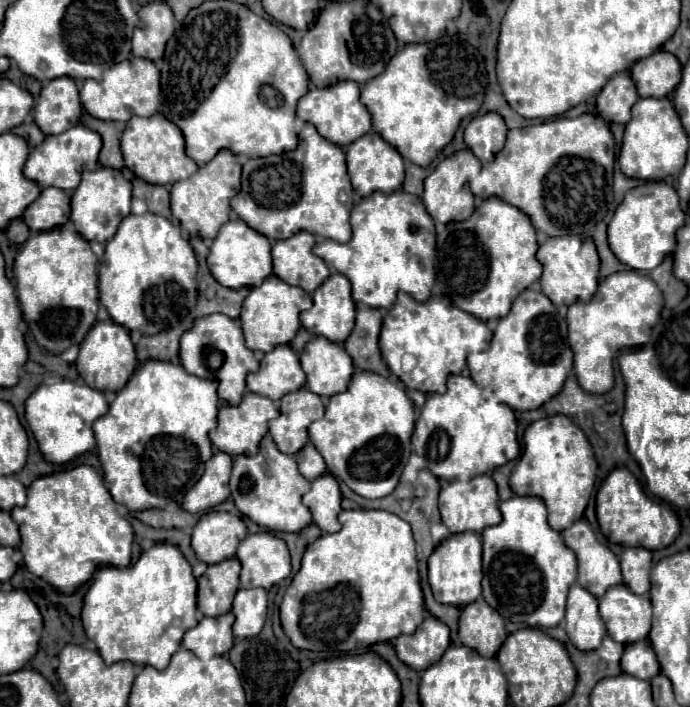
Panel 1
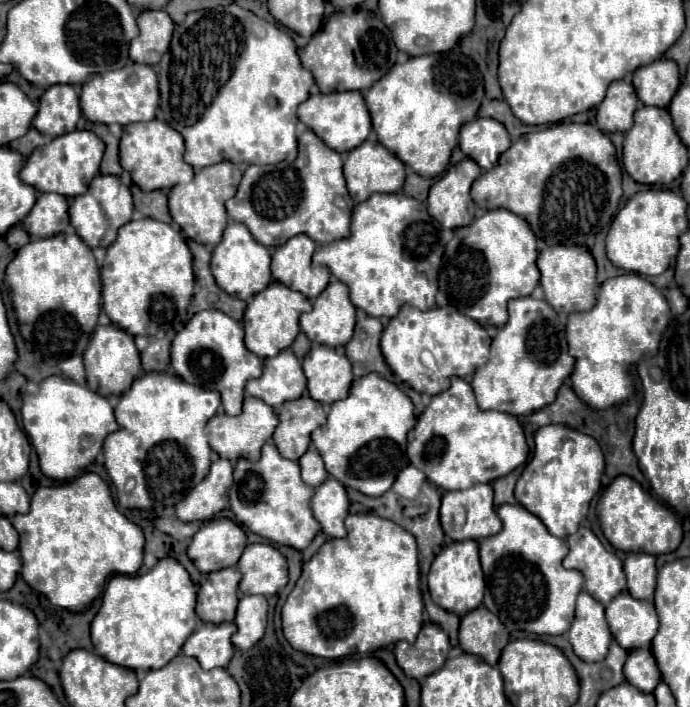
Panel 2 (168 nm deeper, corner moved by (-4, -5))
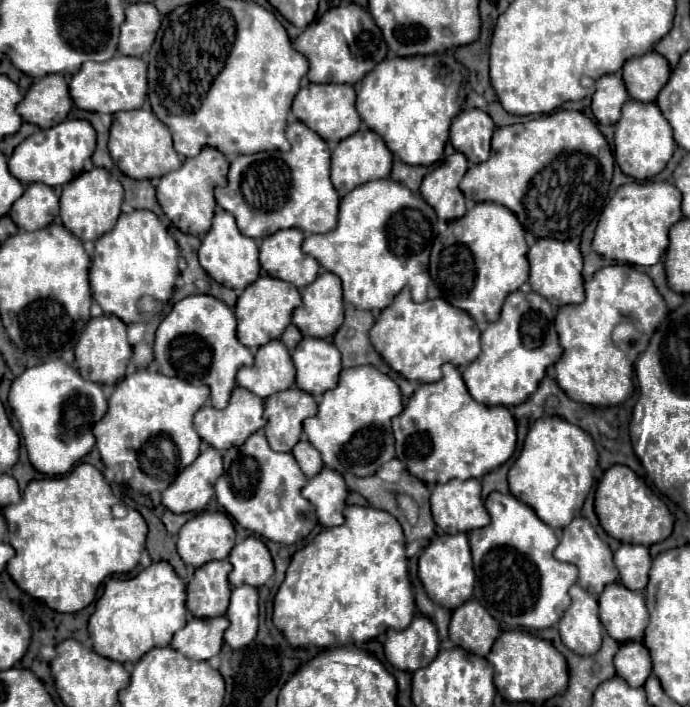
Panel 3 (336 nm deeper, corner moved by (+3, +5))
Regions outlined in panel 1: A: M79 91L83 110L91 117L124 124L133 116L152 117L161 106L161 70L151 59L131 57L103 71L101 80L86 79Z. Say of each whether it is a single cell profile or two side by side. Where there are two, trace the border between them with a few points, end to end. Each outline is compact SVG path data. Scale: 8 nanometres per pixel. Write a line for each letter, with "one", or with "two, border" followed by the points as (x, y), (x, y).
A: one

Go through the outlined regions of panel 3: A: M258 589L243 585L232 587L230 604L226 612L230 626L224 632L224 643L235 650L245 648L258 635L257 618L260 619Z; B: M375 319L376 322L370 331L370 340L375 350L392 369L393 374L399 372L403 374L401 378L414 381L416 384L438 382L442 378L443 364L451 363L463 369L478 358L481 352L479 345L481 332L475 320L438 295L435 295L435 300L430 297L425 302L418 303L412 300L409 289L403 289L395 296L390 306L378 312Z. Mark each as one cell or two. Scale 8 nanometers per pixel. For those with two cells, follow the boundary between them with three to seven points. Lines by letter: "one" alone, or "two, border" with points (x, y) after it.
A: one
B: one

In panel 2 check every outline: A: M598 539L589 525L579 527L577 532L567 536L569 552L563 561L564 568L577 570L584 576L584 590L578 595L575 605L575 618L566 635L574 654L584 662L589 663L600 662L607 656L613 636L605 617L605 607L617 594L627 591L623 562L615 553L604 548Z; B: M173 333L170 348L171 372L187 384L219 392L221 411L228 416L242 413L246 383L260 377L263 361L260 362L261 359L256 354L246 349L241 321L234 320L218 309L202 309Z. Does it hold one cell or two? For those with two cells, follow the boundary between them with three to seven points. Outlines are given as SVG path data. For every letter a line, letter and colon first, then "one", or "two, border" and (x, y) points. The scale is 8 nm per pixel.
A: two, border (583, 590), (597, 599), (604, 607)
B: one

